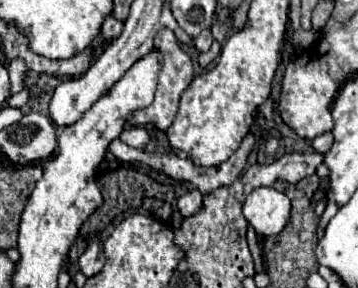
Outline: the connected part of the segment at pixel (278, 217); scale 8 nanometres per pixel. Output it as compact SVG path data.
M255 188L243 204L243 216L255 234L265 238L283 230L289 220L289 208L291 202L283 192L275 188Z

